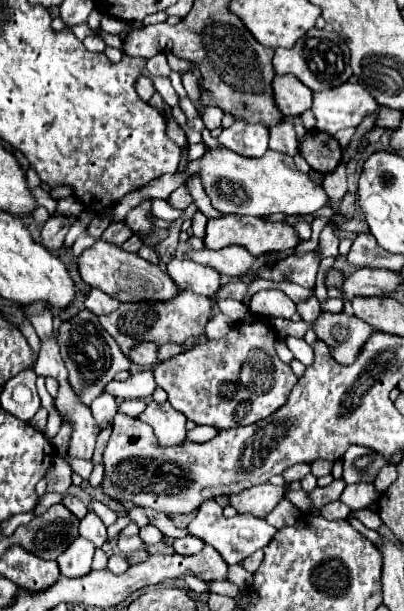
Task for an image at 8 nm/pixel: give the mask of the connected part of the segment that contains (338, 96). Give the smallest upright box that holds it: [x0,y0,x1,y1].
[313,84,377,134]

